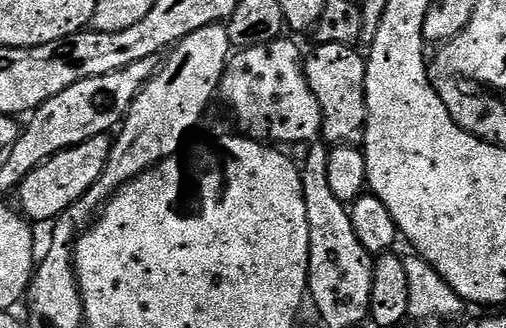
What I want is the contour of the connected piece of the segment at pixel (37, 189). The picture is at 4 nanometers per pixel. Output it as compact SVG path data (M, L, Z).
M110 135L89 138L89 142L81 142L81 146L73 146L69 150L61 150L53 154L37 170L33 170L19 184L17 208L28 221L54 221L62 212L69 210L73 202L77 202L101 178L105 170L105 162L109 162L109 154L113 140Z

